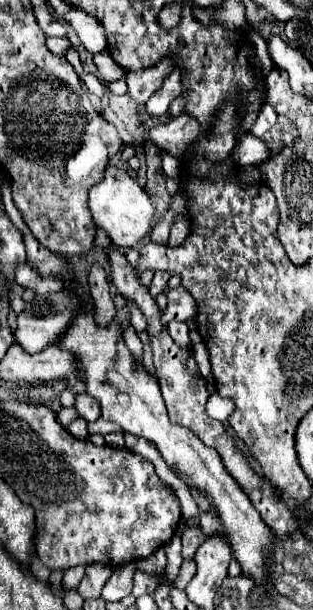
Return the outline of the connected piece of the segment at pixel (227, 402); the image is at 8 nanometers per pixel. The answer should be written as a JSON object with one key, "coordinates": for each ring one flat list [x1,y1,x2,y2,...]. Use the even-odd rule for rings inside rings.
{"coordinates":[[211,393,205,409,207,409,209,417,225,421,231,415,231,411,233,411,233,401,231,399,221,399,217,393]]}

